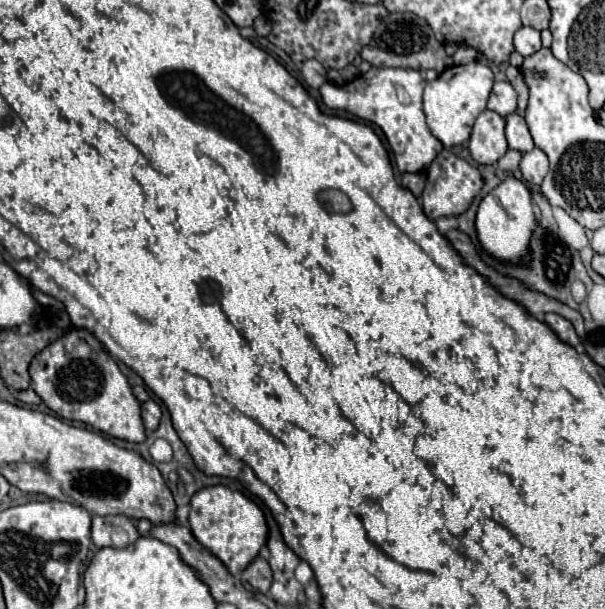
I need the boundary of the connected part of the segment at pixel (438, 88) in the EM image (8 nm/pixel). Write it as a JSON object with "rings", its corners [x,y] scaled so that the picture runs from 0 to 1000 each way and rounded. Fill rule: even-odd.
{"rings":[[[777,102],[737,112],[717,135],[701,144],[701,187],[711,217],[734,236],[734,243],[760,240],[777,227],[787,190],[803,181],[803,167],[817,138],[817,122],[807,105]]]}

